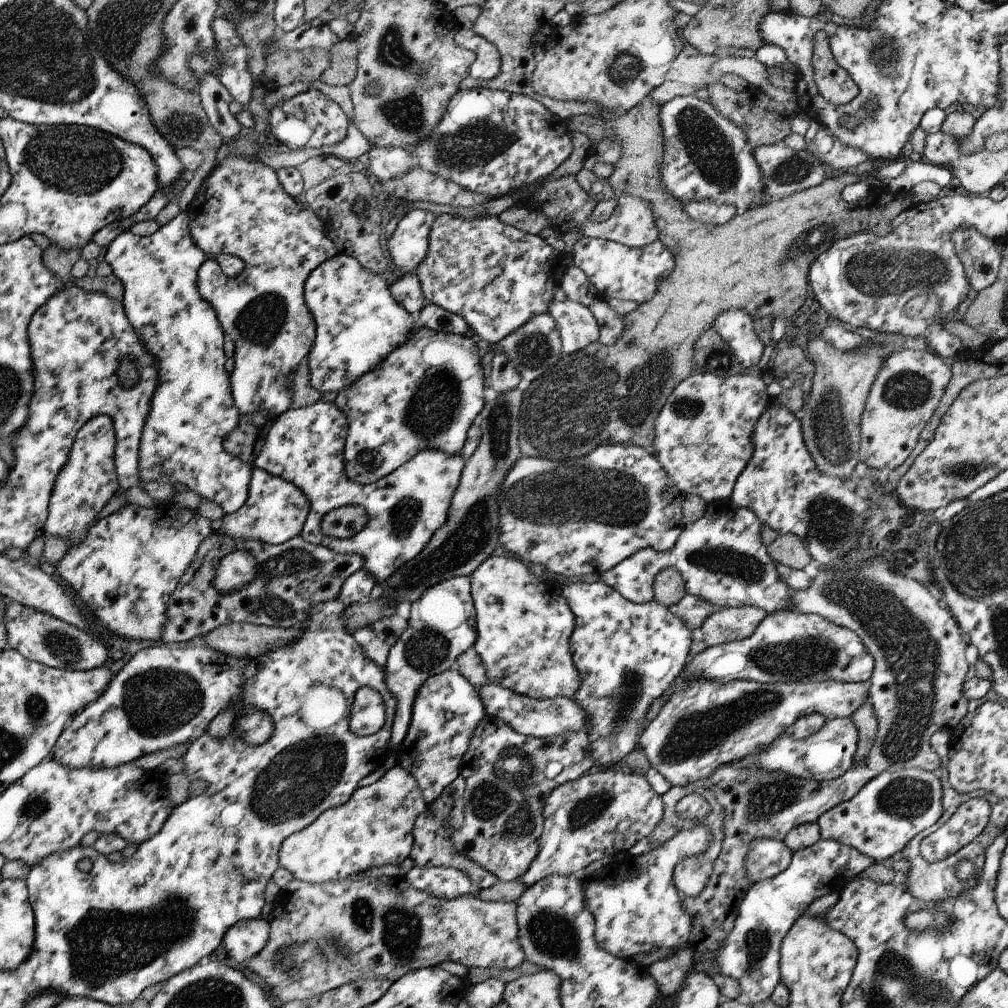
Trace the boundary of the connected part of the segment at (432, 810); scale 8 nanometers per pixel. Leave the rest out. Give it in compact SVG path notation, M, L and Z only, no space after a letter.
M458 775L449 784L432 804L427 804L424 812L418 815L415 820L413 828L413 847L410 851L409 857L412 858L414 864L419 869L421 868L434 868L434 867L452 867L463 872L472 883L477 884L480 889L490 888L493 884L496 884L499 880L497 876L494 876L491 872L488 872L485 868L482 868L478 863L466 858L463 854L453 850L453 844L450 840L450 834L446 830L444 821L450 821L450 827L460 829L465 822L465 777Z

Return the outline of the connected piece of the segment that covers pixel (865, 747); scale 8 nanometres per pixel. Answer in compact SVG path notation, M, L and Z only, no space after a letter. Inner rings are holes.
M869 698L849 717L853 720L859 732L859 743L855 754L855 763L859 765L870 754L871 748L874 746L878 730L878 717L875 715Z

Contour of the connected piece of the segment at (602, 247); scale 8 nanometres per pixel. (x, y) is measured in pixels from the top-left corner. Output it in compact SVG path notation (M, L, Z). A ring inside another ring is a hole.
M580 237L574 245L573 264L580 267L591 283L607 299L622 299L638 304L650 300L660 282L674 270L676 258L660 239L643 247L629 247L610 239Z

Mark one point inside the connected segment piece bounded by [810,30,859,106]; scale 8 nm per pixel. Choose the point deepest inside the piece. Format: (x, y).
(837, 87)

